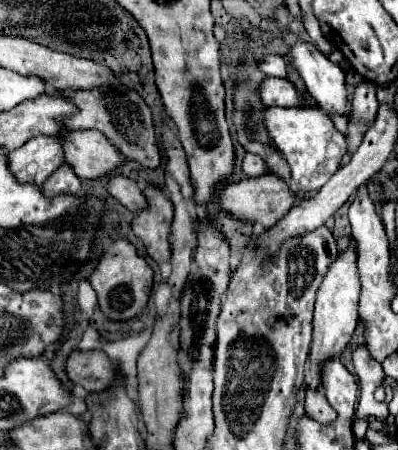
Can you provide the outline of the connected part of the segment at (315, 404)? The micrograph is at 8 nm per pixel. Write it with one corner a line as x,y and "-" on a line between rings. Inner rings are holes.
306,385
304,405
306,405
306,413
320,423
330,423
336,419
336,411
328,405
328,401
324,401
324,393
318,389
310,389
308,385

